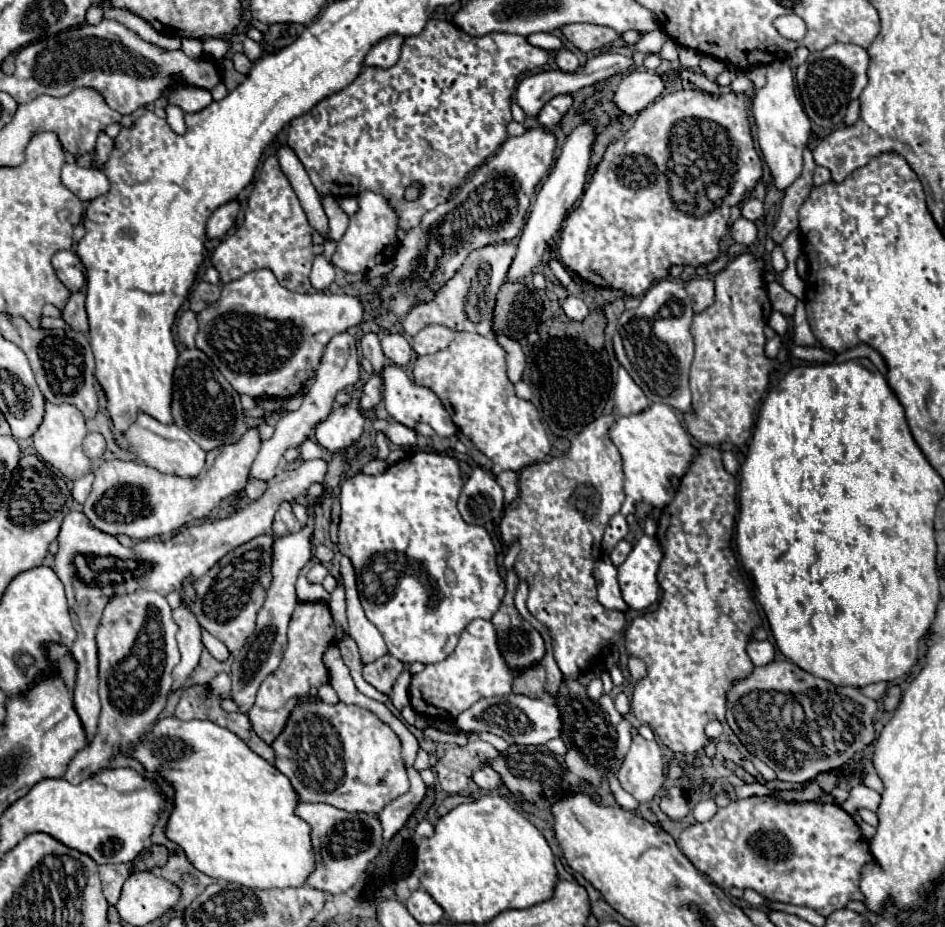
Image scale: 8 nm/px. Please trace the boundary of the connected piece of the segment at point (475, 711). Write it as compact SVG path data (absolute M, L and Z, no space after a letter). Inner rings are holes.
M516 693L480 699L470 709L462 711L456 723L458 723L456 727L464 733L488 731L512 745L544 745L548 739L560 735L560 713L554 703L544 703L542 699L516 695Z

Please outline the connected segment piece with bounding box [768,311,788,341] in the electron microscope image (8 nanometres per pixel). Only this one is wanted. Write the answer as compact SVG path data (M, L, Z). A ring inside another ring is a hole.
M774 311L772 317L770 317L770 321L768 321L768 325L770 325L770 327L780 335L780 339L784 341L784 335L788 333L788 319L786 319L782 313Z

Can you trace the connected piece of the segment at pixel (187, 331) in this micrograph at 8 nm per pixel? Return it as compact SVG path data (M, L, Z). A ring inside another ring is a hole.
M184 311L182 317L178 319L178 337L182 341L182 345L186 347L194 347L194 337L198 331L198 321L196 321L196 313L194 311Z

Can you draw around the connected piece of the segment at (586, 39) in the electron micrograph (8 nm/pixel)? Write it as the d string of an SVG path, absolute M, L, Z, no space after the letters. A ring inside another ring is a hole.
M564 25L562 27L564 37L578 47L584 53L602 49L604 45L614 43L616 39L620 39L620 35L616 31L612 31L610 27L598 27L598 25Z

